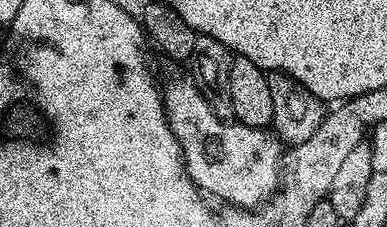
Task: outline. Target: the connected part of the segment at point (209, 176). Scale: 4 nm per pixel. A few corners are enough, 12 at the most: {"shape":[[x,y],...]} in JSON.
{"shape":[[193,77],[164,82],[188,176],[222,204],[277,195],[284,146],[225,122]]}

